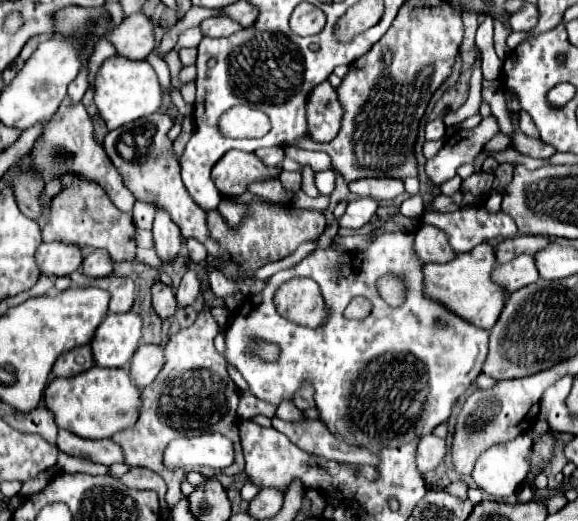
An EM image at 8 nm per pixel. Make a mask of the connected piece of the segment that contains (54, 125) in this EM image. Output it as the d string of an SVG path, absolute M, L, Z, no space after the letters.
M65 99L61 103L61 109L47 123L43 135L39 137L39 141L35 143L35 149L31 153L33 155L29 157L29 161L33 161L37 169L41 169L45 181L55 179L63 171L65 173L71 173L71 171L79 173L85 179L91 179L91 181L99 183L107 191L111 201L117 205L117 209L121 209L123 213L129 213L129 215L133 213L135 197L131 195L131 191L127 187L123 187L121 175L117 173L117 169L109 161L103 145L97 141L93 121L91 121L91 117L87 115L87 111L85 111L85 107L81 103L71 105L69 99Z

